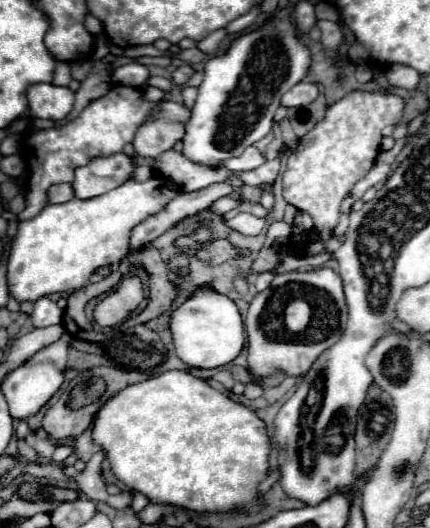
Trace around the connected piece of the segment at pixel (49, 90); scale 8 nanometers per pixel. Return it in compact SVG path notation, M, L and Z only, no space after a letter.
M39 83L27 91L29 111L33 117L61 121L65 119L75 103L73 91L69 87L55 87L51 83Z

